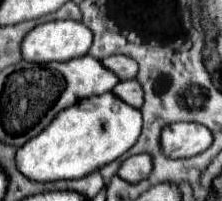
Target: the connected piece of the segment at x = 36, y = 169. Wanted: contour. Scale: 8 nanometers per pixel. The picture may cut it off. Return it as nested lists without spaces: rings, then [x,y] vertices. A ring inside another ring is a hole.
[[[114,93],[88,97],[58,113],[58,117],[54,117],[38,137],[18,149],[18,169],[34,181],[80,179],[124,155],[138,141],[140,131],[142,113],[118,99]]]

